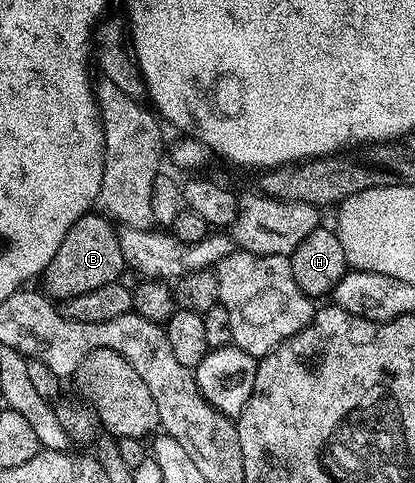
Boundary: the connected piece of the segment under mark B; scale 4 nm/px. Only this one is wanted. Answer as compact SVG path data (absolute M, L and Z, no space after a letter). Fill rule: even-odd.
M92 211L77 219L77 223L69 227L65 239L61 239L57 255L49 259L49 267L43 272L41 289L48 298L62 303L74 297L81 299L85 291L97 291L97 287L105 287L105 283L118 281L124 276L122 273L125 273L125 266L116 226L102 212Z

